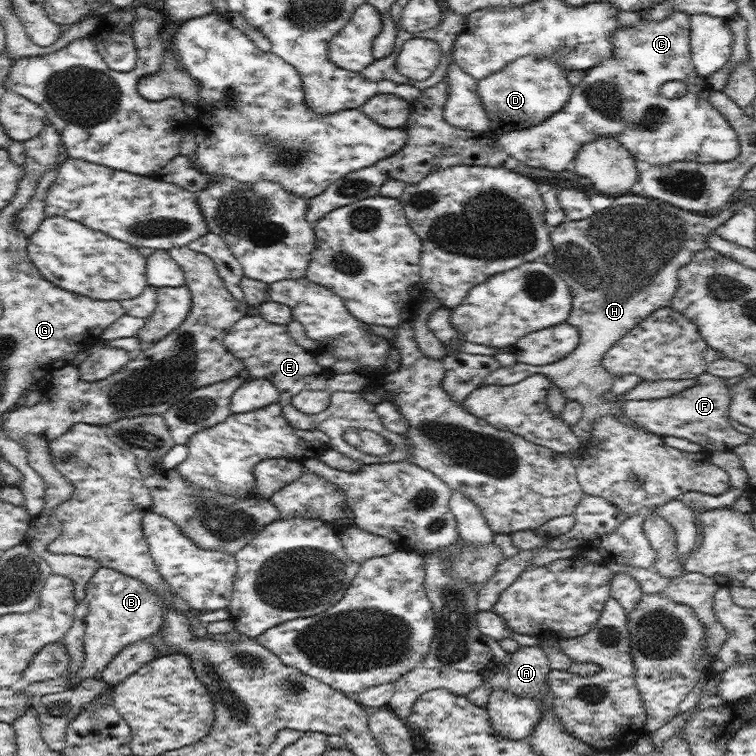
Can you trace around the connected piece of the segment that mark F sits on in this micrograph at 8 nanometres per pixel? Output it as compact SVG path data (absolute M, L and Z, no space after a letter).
M707 370L696 378L697 383L692 388L670 396L656 399L626 399L622 402L622 410L632 423L656 435L678 436L691 440L709 451L732 451L734 447L746 444L750 439L749 434L741 432L740 428L730 424L729 404L731 401L731 387L729 380L710 374Z

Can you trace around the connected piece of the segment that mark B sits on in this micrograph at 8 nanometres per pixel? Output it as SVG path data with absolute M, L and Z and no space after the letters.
M100 567L89 580L84 602L88 605L84 634L85 659L78 671L81 680L96 677L129 644L157 633L164 623L167 604L144 582L113 568Z

